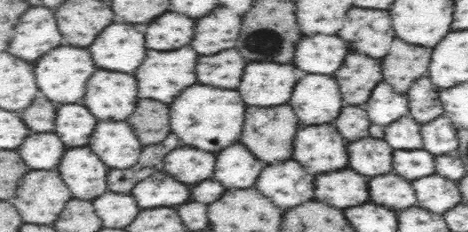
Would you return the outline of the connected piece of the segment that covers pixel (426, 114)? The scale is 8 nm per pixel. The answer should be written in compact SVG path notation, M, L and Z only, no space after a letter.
M430 78L415 80L405 95L409 103L409 116L419 124L431 122L444 114L438 91L433 88Z

